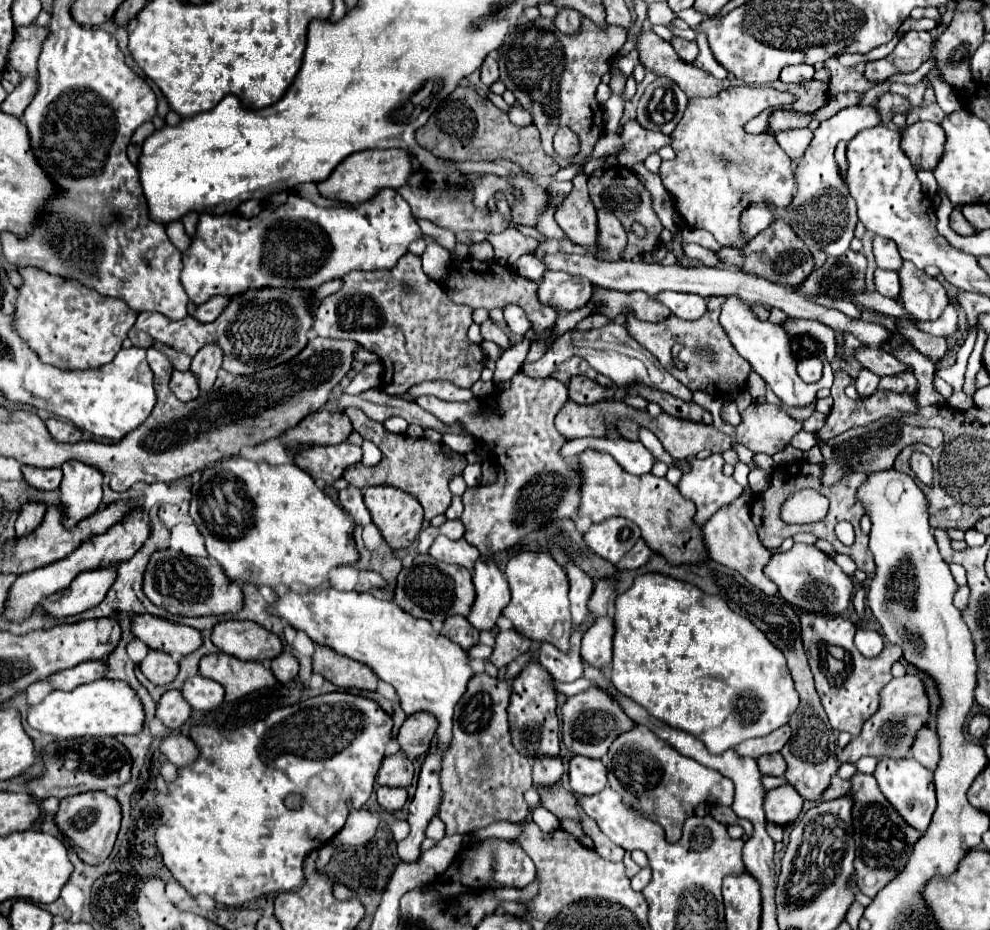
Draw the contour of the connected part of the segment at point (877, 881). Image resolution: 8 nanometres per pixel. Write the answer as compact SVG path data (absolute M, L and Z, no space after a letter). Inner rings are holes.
M855 773L851 777L851 791L847 793L853 801L853 829L855 829L855 871L857 871L857 889L867 897L875 897L901 869L905 869L915 841L923 835L919 829L911 829L907 821L901 821L899 813L885 801L875 775Z

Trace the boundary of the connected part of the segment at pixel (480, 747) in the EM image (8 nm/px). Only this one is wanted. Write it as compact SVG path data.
M477 673L455 707L453 739L443 757L441 771L441 787L445 789L445 795L439 819L447 825L447 835L469 833L499 819L525 823L529 817L529 805L523 795L533 785L531 763L519 755L511 743L507 725L509 697L509 681Z

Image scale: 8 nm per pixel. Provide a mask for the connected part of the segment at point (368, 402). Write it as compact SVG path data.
M373 387L359 395L349 395L349 393L341 391L335 397L335 403L337 403L337 411L343 411L345 407L357 407L367 417L371 417L373 421L379 421L379 423L383 423L389 417L403 417L409 425L415 423L423 429L435 429L441 435L447 435L447 433L465 435L461 425L445 425L445 423L437 421L429 411L421 409L415 401L407 401L403 397L391 397L379 387Z

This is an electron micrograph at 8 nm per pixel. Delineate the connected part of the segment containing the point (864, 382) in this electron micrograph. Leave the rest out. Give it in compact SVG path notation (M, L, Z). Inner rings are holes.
M861 369L859 375L857 375L857 381L855 381L855 387L857 391L863 395L863 397L869 397L879 385L879 377L875 373L869 373L867 369Z

